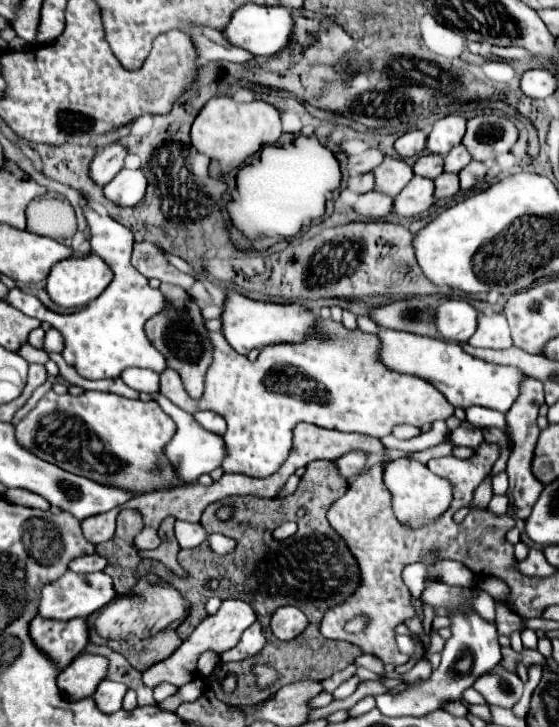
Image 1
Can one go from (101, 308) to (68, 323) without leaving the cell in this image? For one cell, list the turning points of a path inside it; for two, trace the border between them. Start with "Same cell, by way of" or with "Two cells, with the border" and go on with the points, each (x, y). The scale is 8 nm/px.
Same cell, by way of (84, 318)

